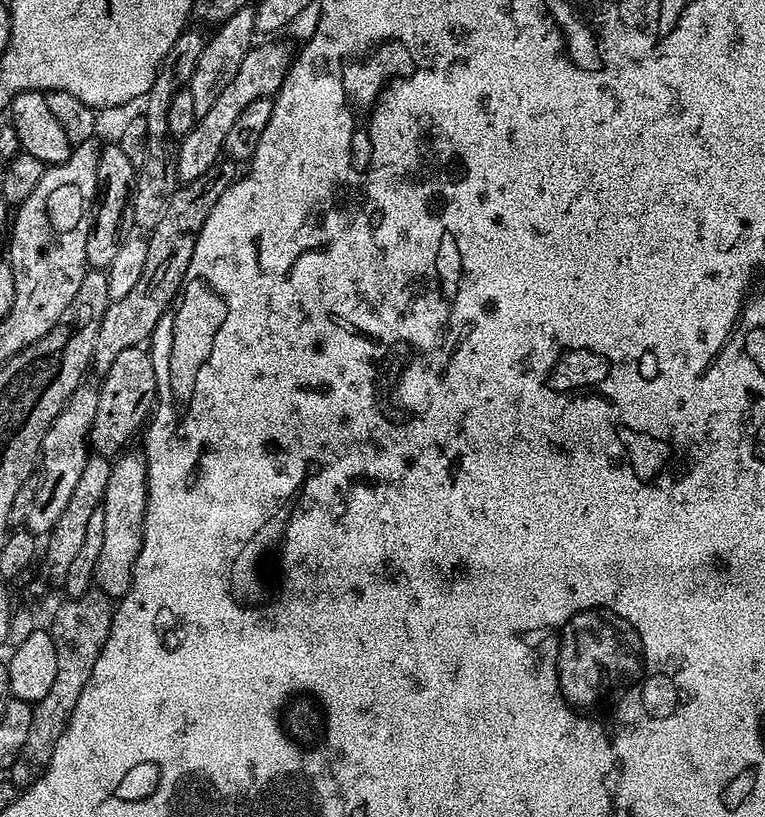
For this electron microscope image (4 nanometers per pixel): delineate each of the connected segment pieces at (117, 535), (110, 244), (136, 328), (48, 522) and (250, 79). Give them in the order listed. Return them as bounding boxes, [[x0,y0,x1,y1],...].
[[92,450,148,598],[86,143,137,270],[91,272,183,376],[26,382,99,534],[176,44,293,181]]

